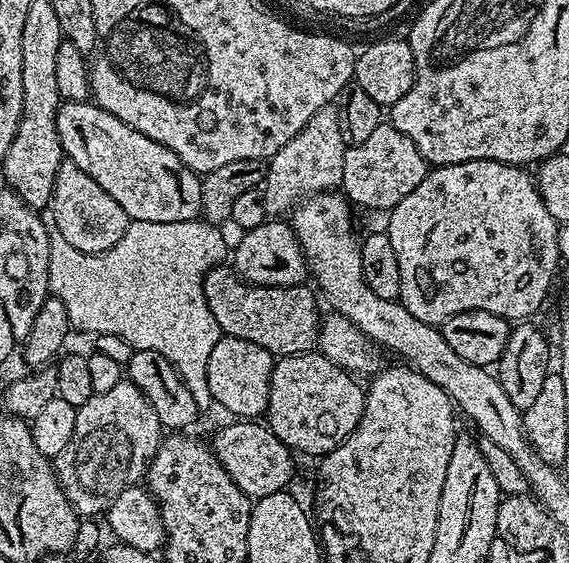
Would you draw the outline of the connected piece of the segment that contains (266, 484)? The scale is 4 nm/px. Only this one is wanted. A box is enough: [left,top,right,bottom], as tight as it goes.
[211,421,294,501]

